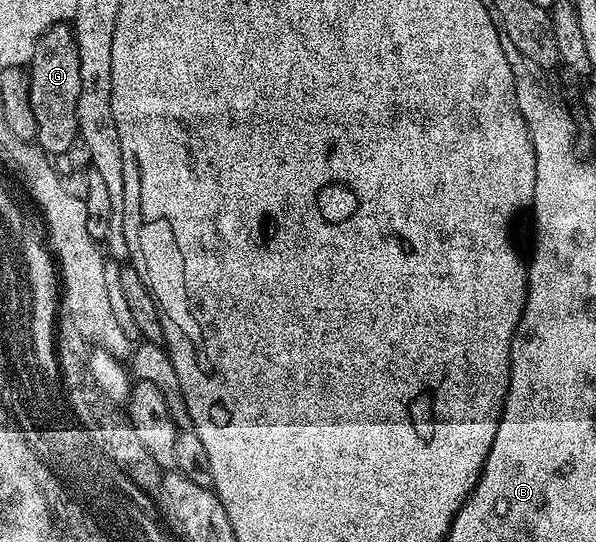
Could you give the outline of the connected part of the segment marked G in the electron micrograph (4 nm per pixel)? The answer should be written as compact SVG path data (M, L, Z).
M69 24L48 27L34 45L34 54L28 66L30 98L36 115L38 146L46 154L66 153L79 140L76 119L76 99L80 99L80 51L76 47L76 35Z

